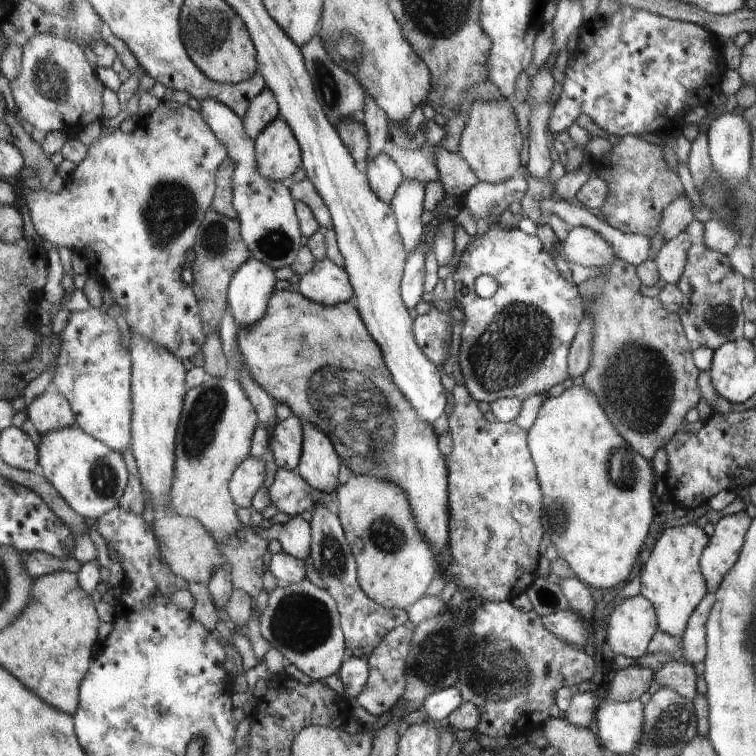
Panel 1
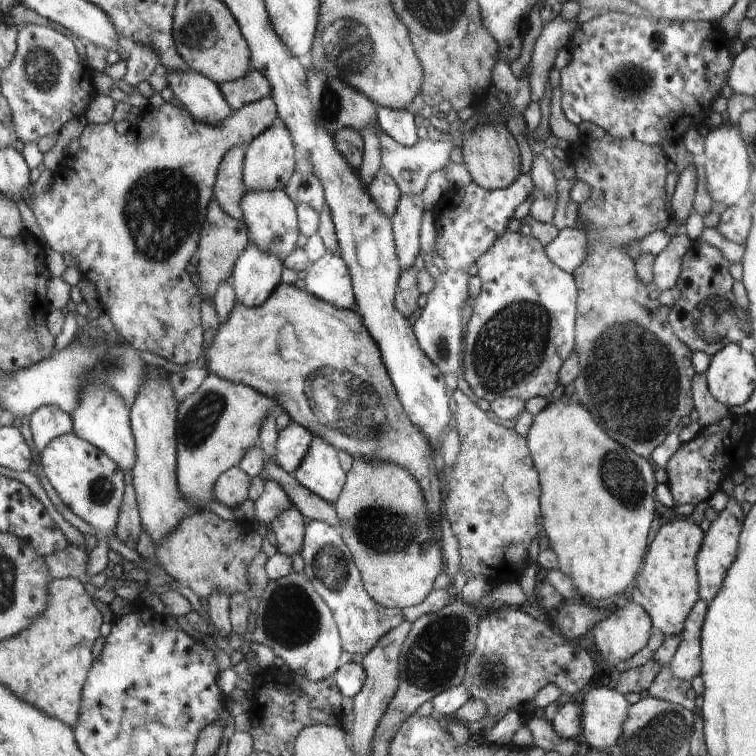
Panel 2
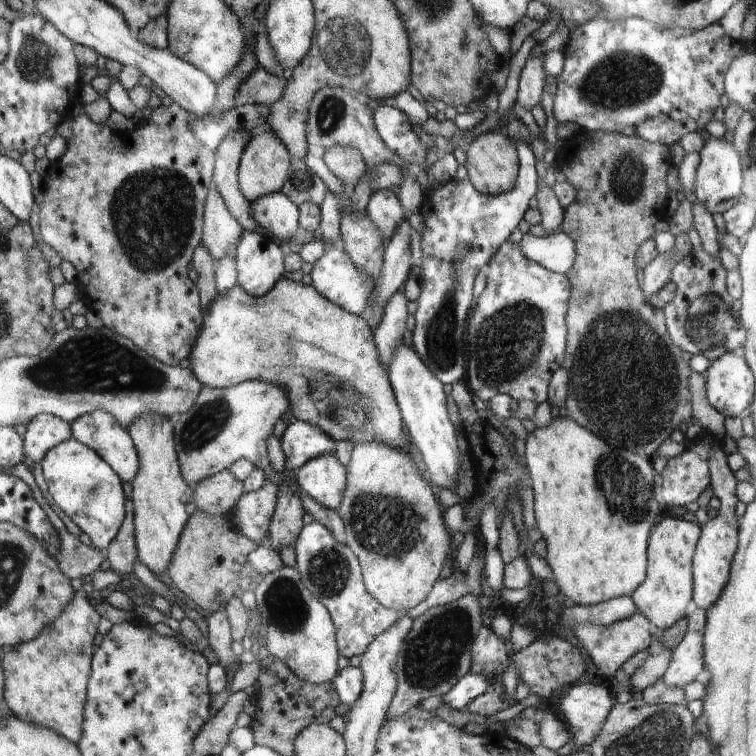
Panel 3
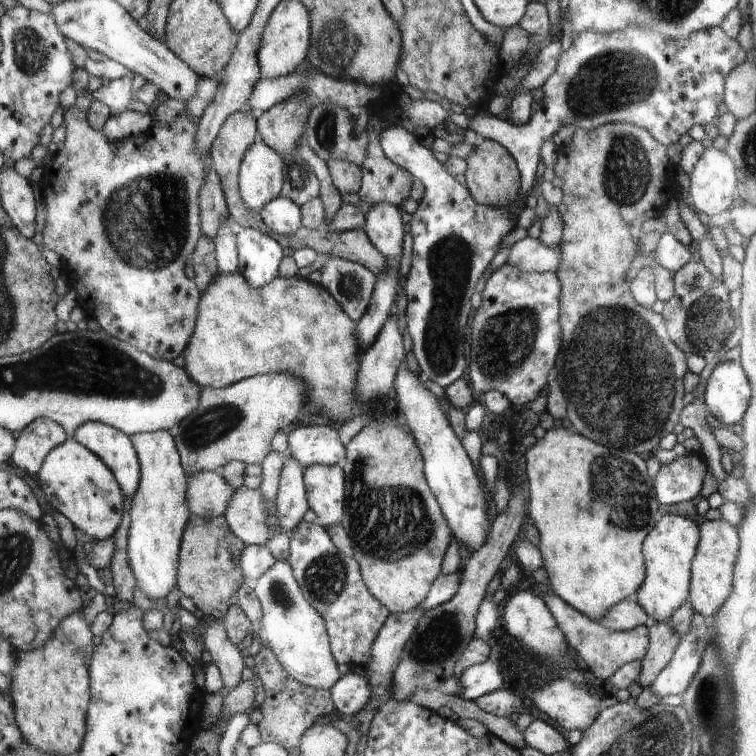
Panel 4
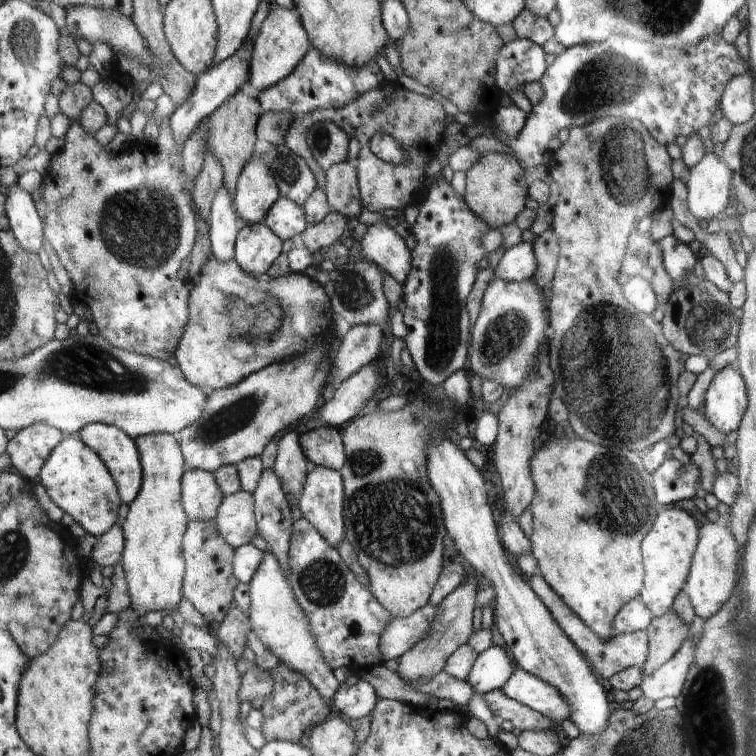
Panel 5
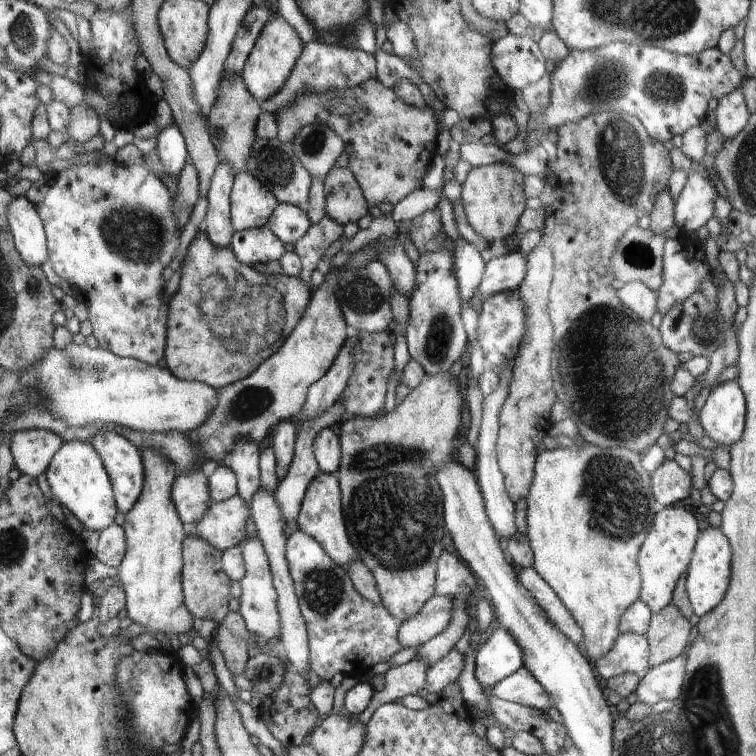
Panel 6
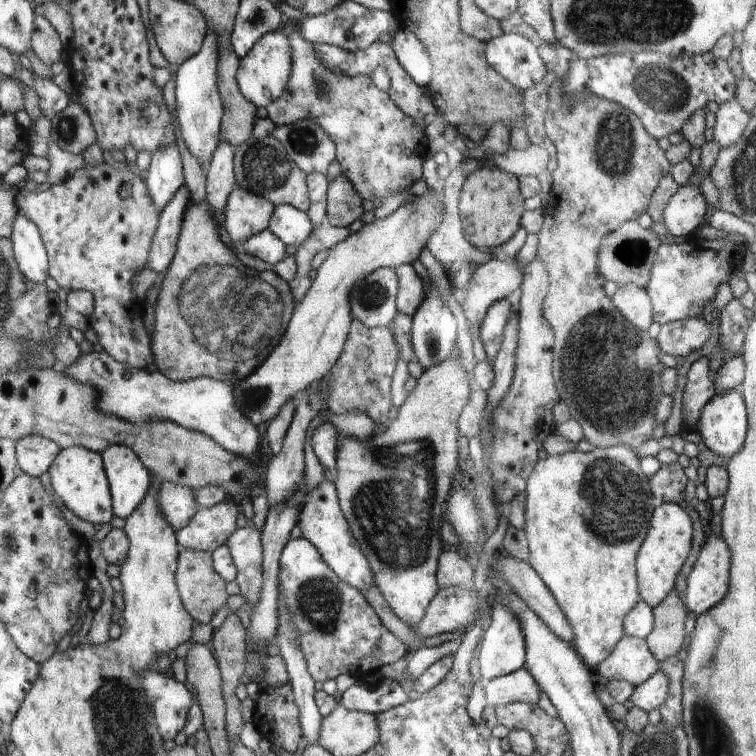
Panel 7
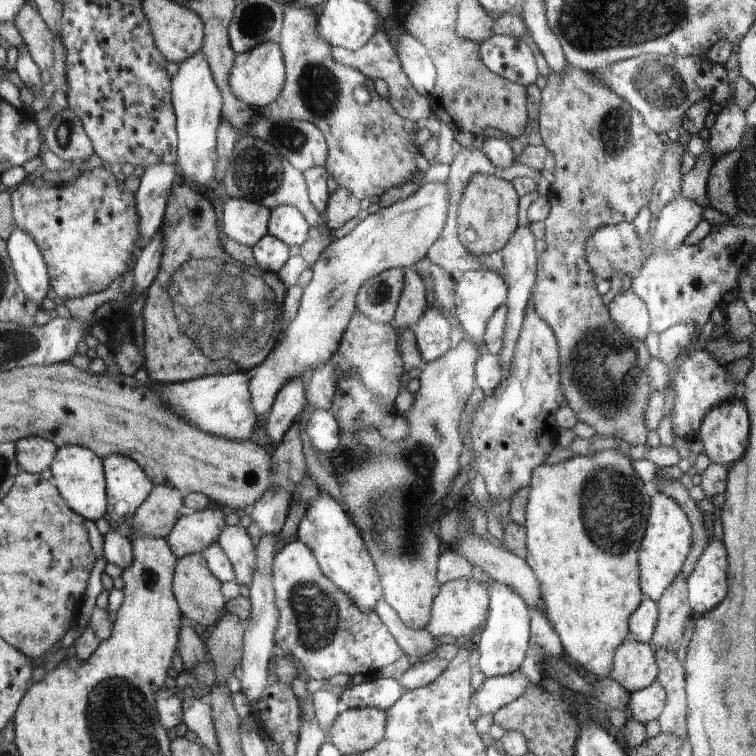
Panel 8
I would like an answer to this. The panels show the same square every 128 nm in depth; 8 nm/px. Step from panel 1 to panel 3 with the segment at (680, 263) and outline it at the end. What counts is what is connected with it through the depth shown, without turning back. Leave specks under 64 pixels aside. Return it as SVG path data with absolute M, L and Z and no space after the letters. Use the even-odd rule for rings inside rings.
M678 234L675 236L675 241L674 252L670 256L658 255L642 270L644 276L640 284L644 288L644 296L648 296L648 299L671 281L672 268L678 264L679 259L684 258L691 251L688 234Z

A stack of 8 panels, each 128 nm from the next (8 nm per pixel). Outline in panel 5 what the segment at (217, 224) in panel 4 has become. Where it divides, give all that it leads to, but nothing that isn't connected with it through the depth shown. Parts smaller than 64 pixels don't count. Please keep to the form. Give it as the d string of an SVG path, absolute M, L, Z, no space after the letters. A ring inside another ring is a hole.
M206 150L202 170L195 176L194 204L200 218L208 222L212 202L216 198L216 192L223 187L223 165L220 160Z

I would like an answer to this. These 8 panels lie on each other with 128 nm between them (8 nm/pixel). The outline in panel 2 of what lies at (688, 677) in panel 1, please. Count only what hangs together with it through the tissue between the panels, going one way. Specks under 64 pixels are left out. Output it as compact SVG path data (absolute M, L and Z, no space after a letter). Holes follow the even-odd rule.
M669 665L663 667L663 670L656 675L655 682L651 684L649 691L649 696L680 704L684 708L695 711L696 702L694 700L696 695L692 690L691 682L678 680L676 676L672 676Z

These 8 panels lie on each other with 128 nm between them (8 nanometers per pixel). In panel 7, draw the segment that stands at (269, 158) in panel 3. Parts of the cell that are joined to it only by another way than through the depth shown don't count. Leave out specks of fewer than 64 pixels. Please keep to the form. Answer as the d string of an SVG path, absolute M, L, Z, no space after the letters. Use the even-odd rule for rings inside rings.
M236 187L224 209L224 228L234 245L267 231L275 208L266 198Z

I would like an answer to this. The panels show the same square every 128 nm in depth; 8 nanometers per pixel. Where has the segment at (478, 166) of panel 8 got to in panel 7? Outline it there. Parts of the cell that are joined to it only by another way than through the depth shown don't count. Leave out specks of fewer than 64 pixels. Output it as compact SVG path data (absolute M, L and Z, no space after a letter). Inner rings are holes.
M456 168L450 172L450 176L443 183L441 187L445 205L443 223L427 244L430 254L447 269L462 260L482 265L492 259L489 250L473 247L464 235L459 214L459 197L465 178L466 176Z

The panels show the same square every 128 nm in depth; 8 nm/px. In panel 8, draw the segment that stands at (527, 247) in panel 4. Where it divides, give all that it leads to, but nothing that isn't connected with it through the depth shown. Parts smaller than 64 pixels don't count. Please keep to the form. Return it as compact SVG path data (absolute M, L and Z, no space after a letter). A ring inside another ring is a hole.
M494 270L466 271L454 276L452 284L455 287L454 316L460 322L462 330L468 334L472 344L476 344L476 348L479 348L481 355L486 352L483 344L486 322L502 304L507 304L508 286L506 286L504 274L498 274Z

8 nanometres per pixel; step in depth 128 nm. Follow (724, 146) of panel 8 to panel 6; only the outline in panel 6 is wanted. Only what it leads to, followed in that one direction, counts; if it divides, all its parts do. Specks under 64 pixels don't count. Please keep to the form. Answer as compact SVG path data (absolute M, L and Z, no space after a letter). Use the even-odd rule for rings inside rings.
M741 86L719 99L716 109L717 128L725 139L732 138L746 128L750 115Z

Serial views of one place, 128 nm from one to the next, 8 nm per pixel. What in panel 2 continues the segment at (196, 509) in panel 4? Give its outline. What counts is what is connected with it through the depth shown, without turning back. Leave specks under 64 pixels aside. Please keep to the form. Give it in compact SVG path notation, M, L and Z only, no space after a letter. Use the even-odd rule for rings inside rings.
M236 467L224 472L216 483L216 500L228 508L238 508L250 494L252 477Z

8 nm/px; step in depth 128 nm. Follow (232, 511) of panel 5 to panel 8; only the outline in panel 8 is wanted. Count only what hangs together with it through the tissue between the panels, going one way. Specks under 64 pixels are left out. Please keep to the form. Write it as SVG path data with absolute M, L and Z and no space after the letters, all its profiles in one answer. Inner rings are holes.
M210 506L205 509L191 512L189 515L181 514L179 522L172 528L171 534L166 537L176 556L182 558L186 555L201 553L211 544L218 542L219 536L224 531L224 516L220 510L210 510Z

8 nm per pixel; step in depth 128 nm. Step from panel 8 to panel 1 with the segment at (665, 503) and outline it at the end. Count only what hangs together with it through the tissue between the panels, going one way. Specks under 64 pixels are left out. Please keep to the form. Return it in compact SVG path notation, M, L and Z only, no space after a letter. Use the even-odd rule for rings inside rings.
M696 523L668 528L654 544L654 549L641 570L639 594L647 597L655 606L659 629L676 639L684 634L686 620L690 620L699 604L706 598L706 584L703 574L700 574L698 558L706 550L704 546L708 543L706 534Z

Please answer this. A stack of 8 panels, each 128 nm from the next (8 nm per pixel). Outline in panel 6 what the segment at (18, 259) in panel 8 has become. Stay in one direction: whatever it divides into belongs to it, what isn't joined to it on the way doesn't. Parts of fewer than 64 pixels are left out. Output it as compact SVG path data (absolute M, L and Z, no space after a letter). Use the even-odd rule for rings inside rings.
M26 196L13 197L8 222L15 246L27 264L41 267L49 258L44 226L35 205Z

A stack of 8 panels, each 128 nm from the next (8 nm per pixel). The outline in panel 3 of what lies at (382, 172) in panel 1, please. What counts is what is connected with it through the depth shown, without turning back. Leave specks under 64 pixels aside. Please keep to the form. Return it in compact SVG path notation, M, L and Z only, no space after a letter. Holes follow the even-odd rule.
M390 190L372 191L365 212L384 232L384 240L392 237L406 217L397 193Z

